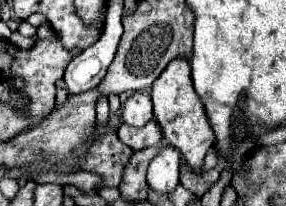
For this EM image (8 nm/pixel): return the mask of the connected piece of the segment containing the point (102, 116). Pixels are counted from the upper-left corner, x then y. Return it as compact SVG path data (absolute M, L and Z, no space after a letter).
M103 97L98 100L96 106L96 113L98 125L104 126L107 121L107 118L109 117L109 103L107 98Z

